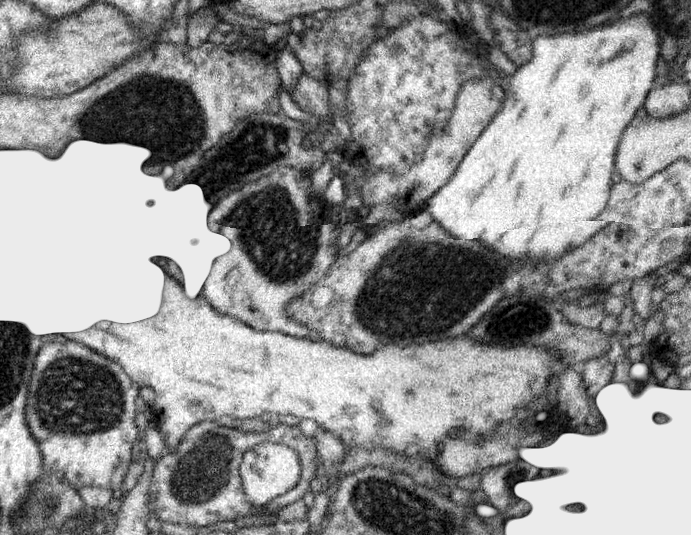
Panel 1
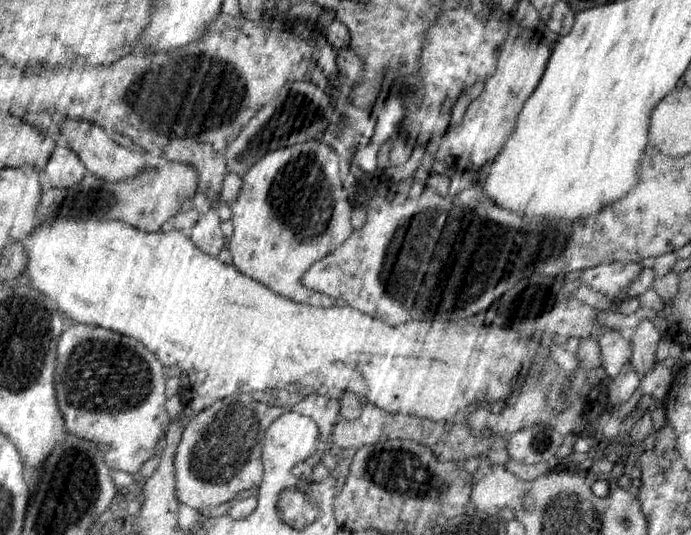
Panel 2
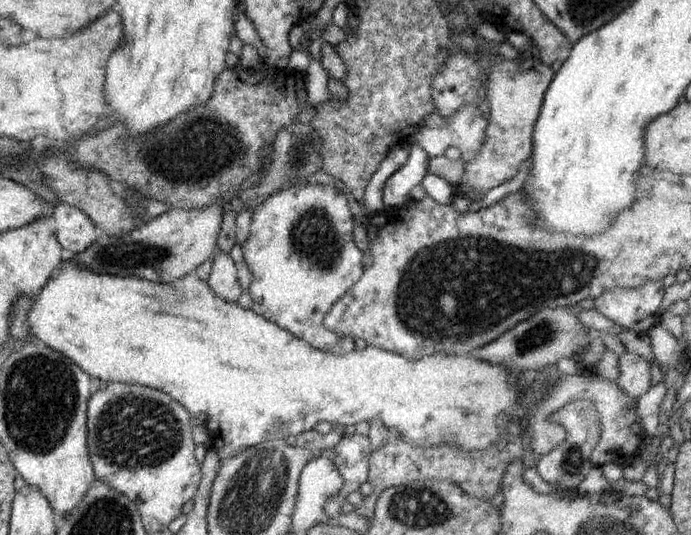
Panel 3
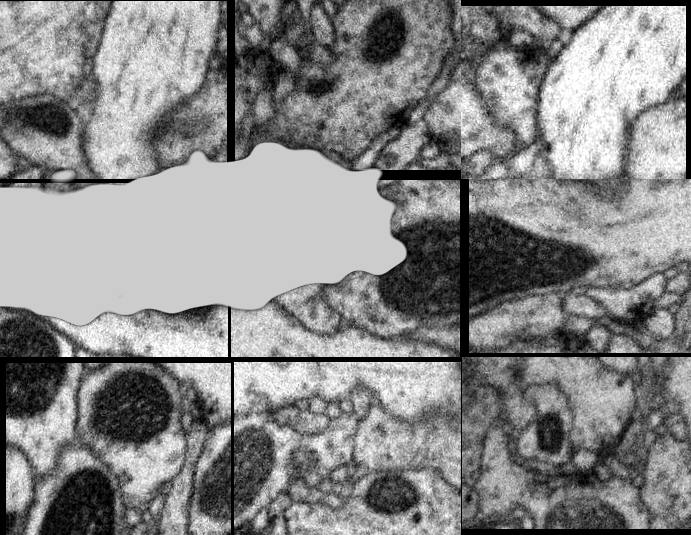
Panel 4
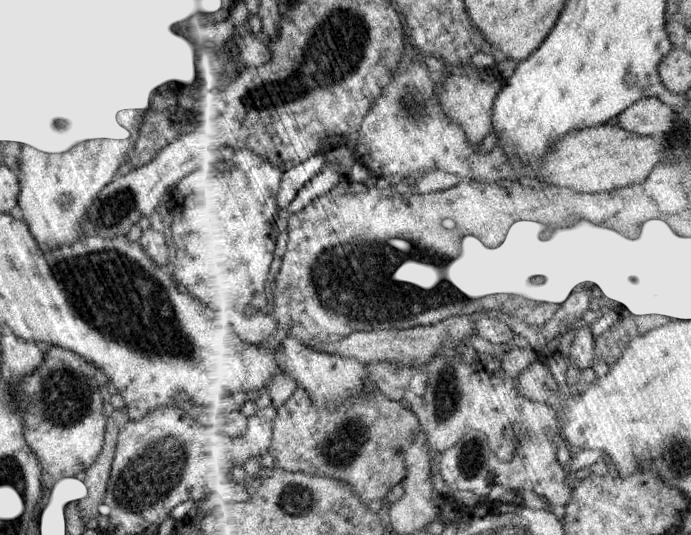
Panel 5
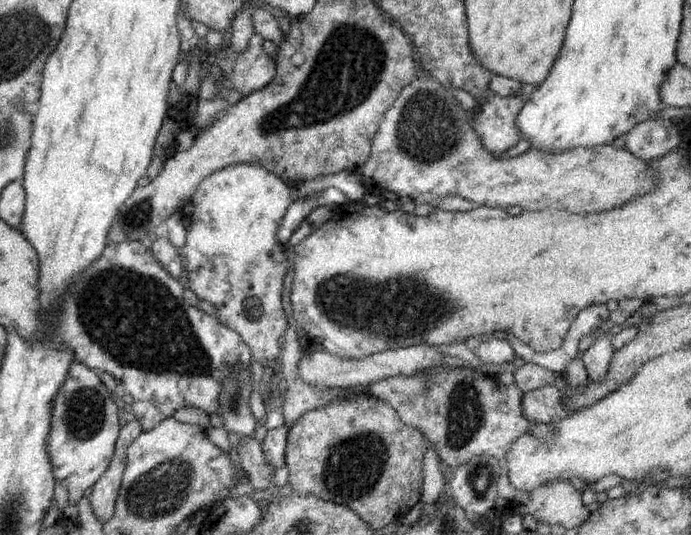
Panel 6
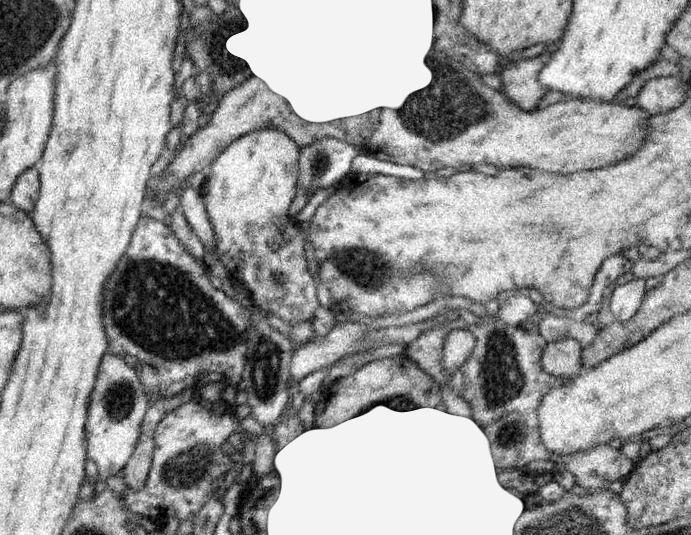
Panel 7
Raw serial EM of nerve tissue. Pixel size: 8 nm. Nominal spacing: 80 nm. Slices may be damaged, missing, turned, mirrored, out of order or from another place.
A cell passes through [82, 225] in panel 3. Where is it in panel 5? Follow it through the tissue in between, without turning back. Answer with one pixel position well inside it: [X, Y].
[4, 189]

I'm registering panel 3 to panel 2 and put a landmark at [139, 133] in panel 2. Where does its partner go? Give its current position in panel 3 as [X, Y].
[147, 190]

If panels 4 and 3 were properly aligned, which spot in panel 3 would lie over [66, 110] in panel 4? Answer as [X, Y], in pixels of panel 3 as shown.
[73, 148]

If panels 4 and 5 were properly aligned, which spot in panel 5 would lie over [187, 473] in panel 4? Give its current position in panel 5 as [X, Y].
[102, 468]

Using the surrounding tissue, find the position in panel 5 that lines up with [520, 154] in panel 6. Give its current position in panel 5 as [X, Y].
[510, 130]

